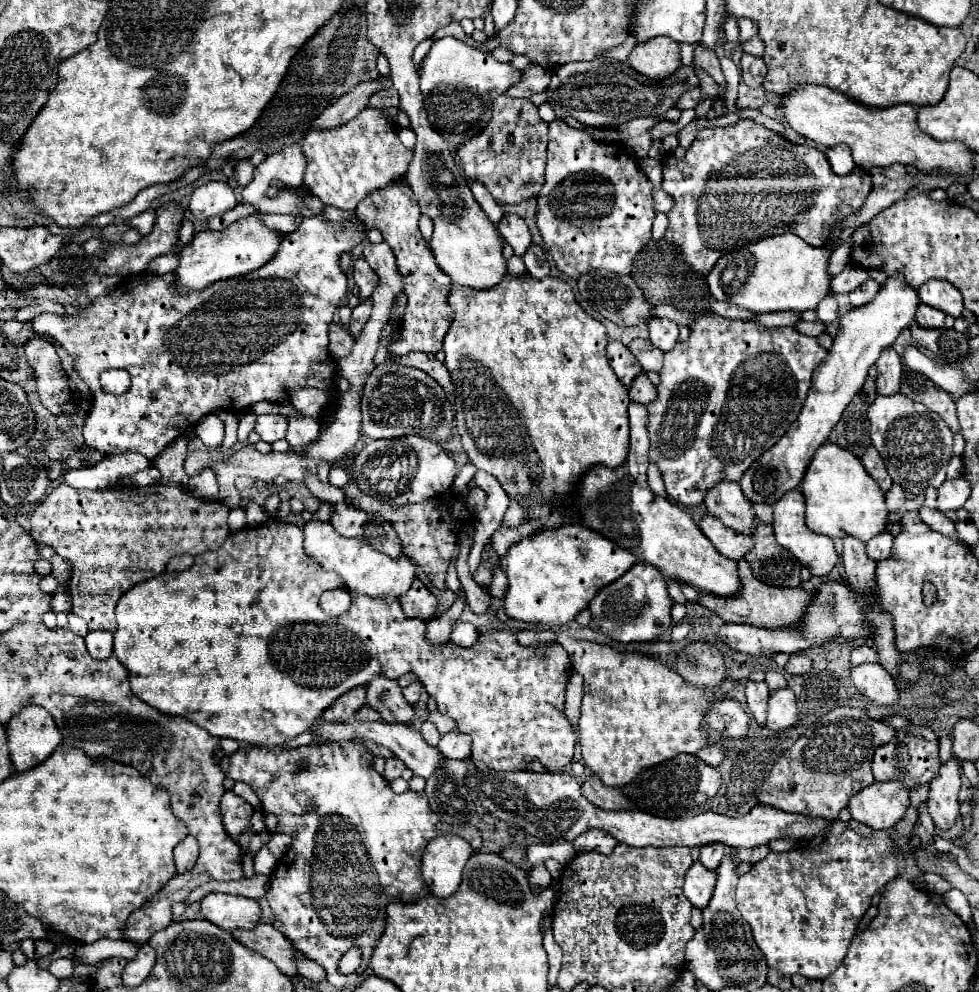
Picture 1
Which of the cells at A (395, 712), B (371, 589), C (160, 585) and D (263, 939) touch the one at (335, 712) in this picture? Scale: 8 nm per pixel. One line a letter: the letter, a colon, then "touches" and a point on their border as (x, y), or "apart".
A: touches (365, 696)
B: apart
C: touches (342, 694)
D: apart

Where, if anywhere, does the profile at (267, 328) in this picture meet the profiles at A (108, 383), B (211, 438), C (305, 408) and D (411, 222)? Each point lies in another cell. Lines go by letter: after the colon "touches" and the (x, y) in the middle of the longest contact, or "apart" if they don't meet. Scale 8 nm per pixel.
A: touches (111, 393)
B: touches (202, 418)
C: touches (310, 386)
D: touches (362, 221)

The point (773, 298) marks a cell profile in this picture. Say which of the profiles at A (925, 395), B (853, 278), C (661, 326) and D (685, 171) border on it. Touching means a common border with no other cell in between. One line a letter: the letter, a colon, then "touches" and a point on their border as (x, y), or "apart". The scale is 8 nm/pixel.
A: apart
B: touches (830, 285)
C: apart
D: touches (767, 237)

